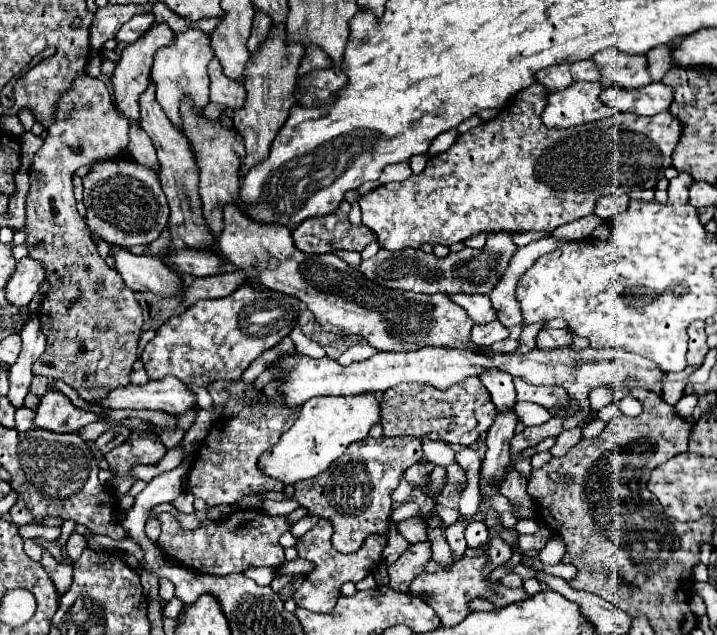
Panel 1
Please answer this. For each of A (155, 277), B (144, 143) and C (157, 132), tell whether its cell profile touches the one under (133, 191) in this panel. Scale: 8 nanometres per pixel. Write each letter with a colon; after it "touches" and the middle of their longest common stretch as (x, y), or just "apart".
A: touches (118, 245)
B: touches (141, 164)
C: touches (166, 199)

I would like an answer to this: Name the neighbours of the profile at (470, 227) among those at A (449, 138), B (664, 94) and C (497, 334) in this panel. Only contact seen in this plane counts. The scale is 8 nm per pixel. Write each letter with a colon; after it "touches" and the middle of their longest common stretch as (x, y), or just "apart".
A: touches (446, 149)
B: touches (641, 115)
C: apart

